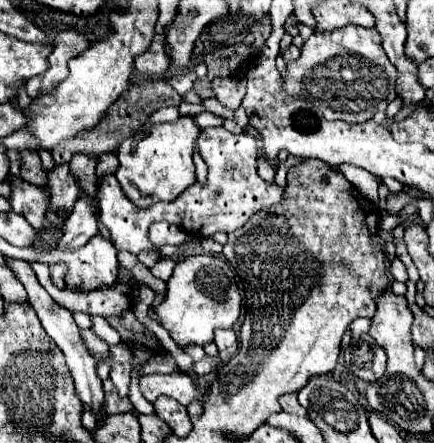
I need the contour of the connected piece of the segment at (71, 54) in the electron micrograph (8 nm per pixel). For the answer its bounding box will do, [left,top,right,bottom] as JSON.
[28,31,90,97]

